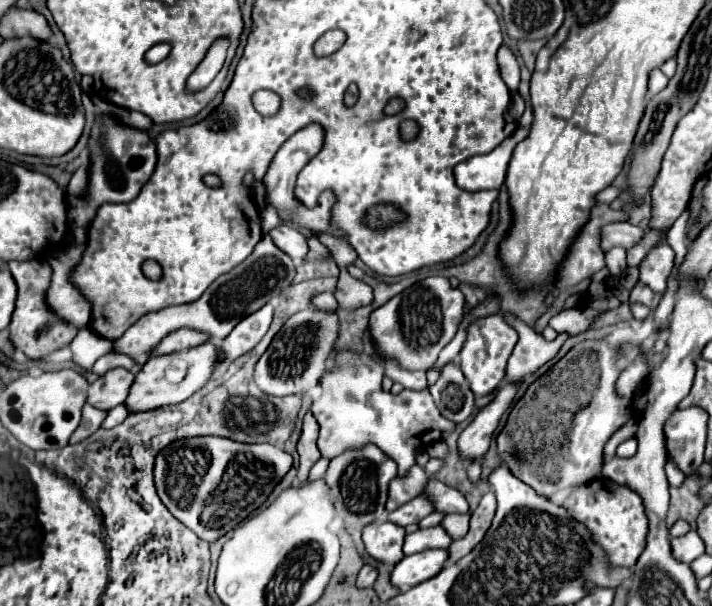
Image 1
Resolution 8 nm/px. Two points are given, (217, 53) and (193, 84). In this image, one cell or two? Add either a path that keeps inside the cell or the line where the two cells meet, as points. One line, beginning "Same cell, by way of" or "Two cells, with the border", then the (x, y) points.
Same cell, by way of (201, 69)

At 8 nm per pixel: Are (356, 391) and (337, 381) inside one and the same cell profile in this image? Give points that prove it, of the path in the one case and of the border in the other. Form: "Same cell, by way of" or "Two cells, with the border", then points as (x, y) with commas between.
Same cell, by way of (348, 381)

